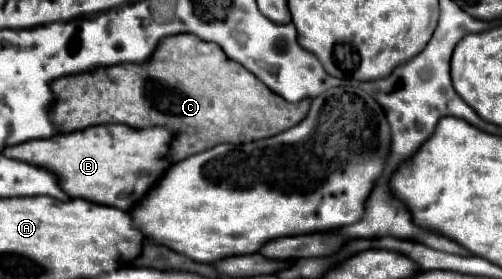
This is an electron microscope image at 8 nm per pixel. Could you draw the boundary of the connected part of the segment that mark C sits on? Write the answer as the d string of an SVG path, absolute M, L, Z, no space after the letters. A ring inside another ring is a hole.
M183 33L161 41L147 63L119 63L53 81L57 101L53 119L59 133L103 123L125 123L135 129L171 127L177 135L167 149L171 163L183 161L219 143L243 143L273 137L305 119L303 101L289 103L265 87L251 71L229 59L217 43Z

